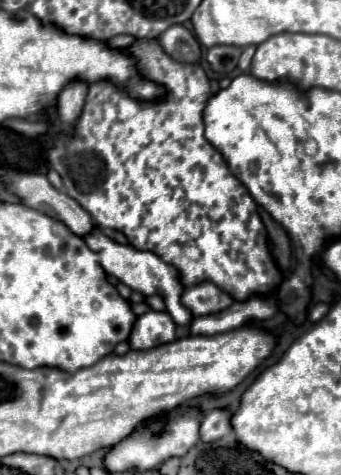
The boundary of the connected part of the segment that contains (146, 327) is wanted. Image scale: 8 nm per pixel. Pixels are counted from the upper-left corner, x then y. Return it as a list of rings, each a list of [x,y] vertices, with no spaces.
[[[146,311],[136,319],[134,331],[128,339],[132,349],[152,349],[176,339],[176,325],[166,311]]]

